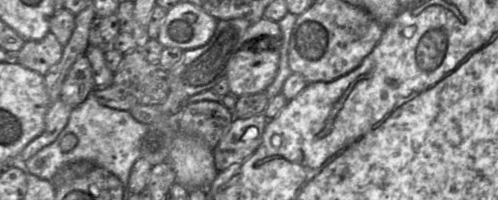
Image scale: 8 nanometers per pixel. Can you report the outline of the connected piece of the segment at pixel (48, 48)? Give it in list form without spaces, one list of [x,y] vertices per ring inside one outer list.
[[[48,33],[40,41],[26,41],[16,54],[17,62],[40,75],[46,75],[61,59],[63,46]]]

